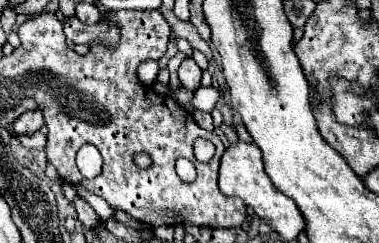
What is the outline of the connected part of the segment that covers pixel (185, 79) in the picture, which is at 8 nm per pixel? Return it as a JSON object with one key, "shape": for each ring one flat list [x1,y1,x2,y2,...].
{"shape":[[184,59,178,67,178,77,182,81,184,87,196,91,200,87,200,77,202,77,202,69,196,65,194,59]]}

